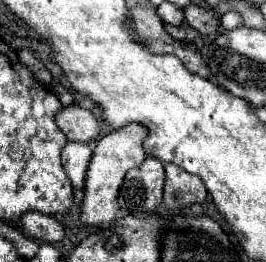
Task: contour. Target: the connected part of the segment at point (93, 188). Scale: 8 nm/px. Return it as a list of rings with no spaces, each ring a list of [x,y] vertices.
[[[129,123],[117,131],[111,131],[109,135],[105,135],[97,141],[97,147],[93,151],[93,157],[91,157],[91,163],[89,163],[89,169],[85,175],[85,187],[83,187],[83,201],[81,201],[81,213],[79,213],[79,219],[83,225],[97,227],[97,225],[115,221],[115,213],[119,209],[117,195],[119,195],[119,187],[123,183],[123,177],[131,167],[141,165],[143,159],[147,157],[143,153],[145,135],[147,135],[147,131],[143,125]]]

